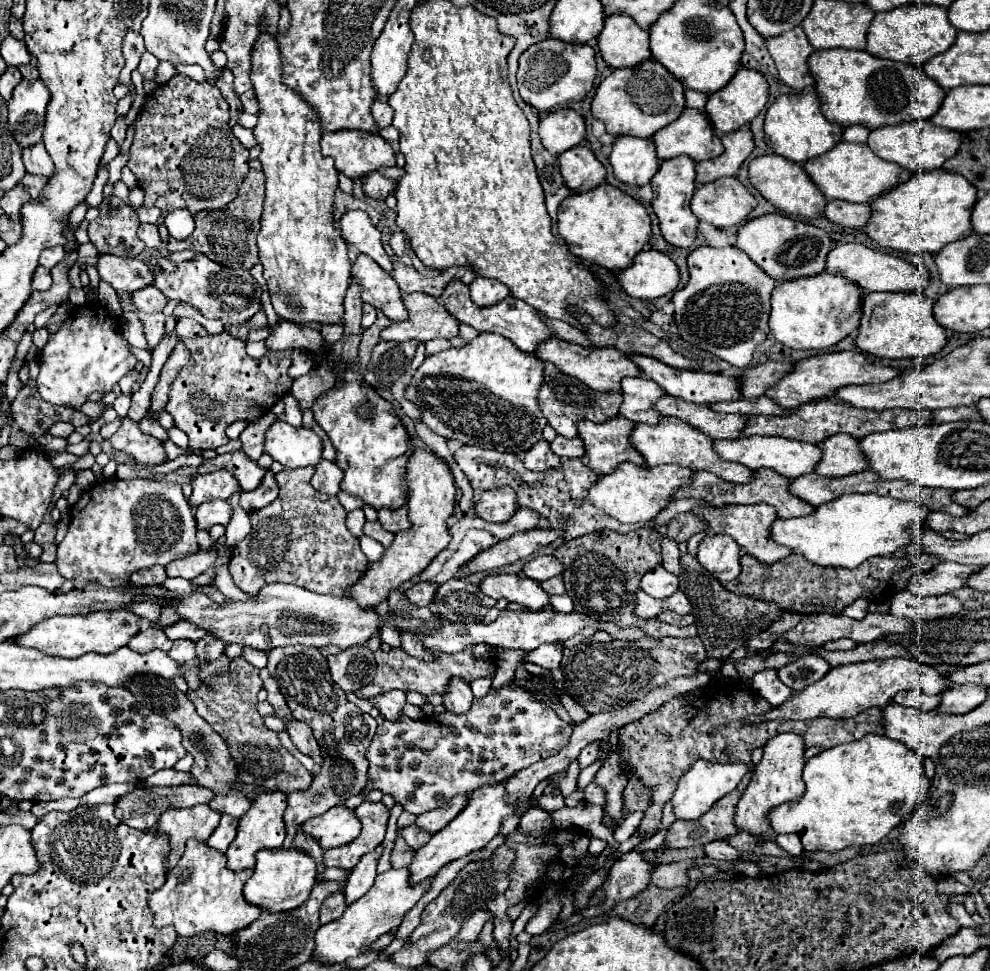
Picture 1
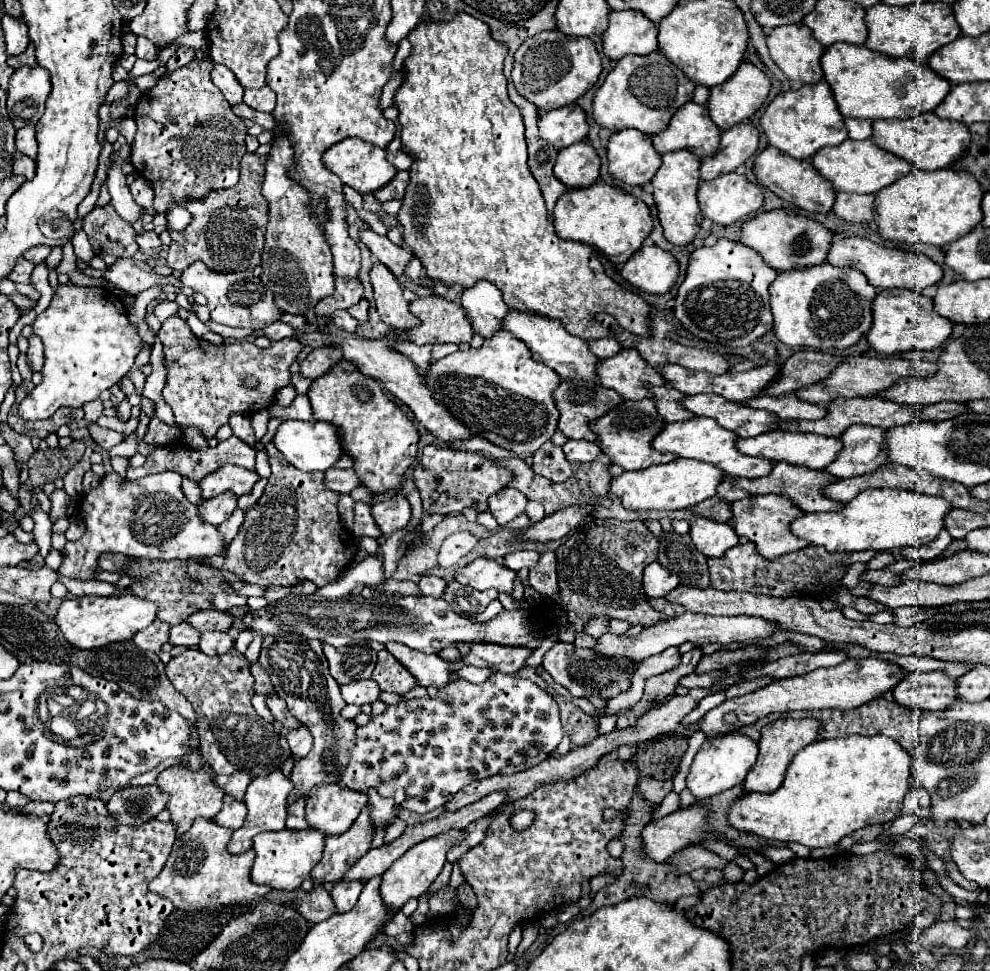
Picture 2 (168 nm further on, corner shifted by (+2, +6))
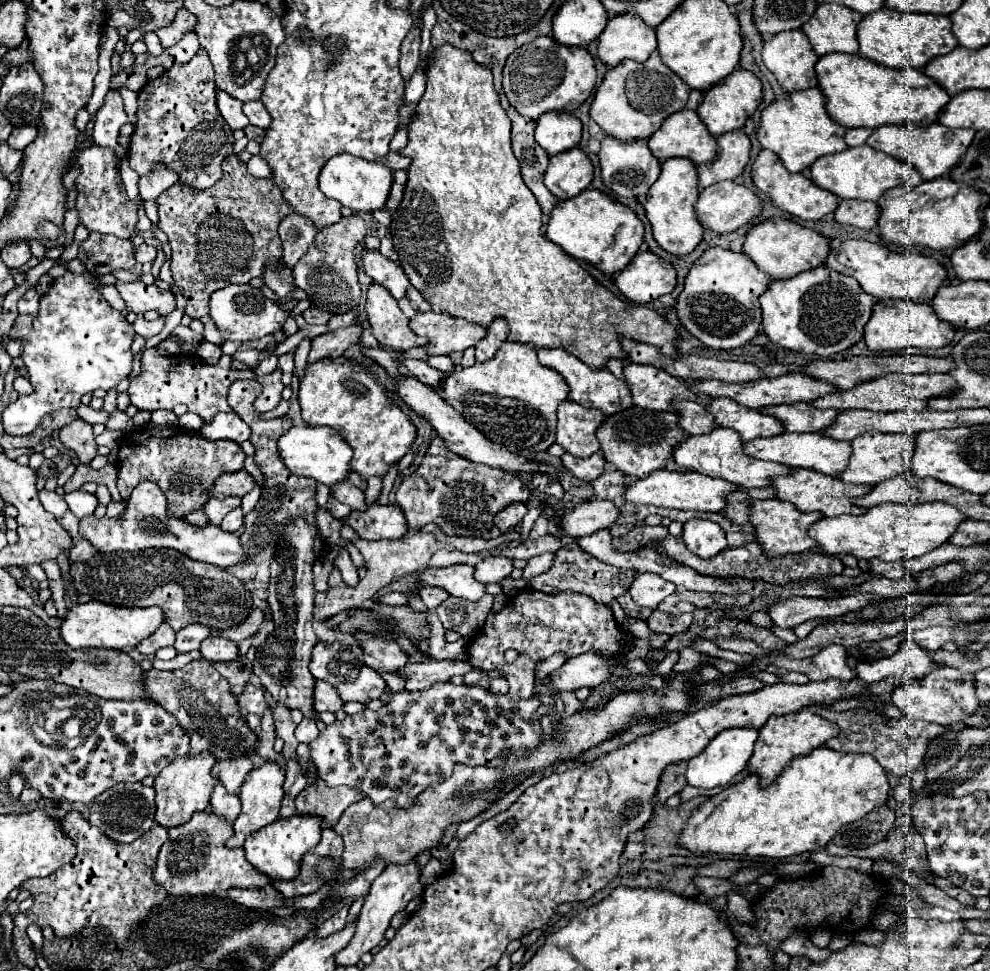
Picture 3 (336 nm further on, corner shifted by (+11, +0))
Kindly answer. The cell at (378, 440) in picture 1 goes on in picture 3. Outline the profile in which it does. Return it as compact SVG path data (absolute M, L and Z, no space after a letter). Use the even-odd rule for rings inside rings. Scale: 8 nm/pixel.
M345 356L325 358L307 366L305 376L301 378L299 406L305 424L329 426L341 432L355 454L351 470L355 470L361 480L369 480L371 476L383 478L415 442L415 426L397 406L389 402L377 378Z

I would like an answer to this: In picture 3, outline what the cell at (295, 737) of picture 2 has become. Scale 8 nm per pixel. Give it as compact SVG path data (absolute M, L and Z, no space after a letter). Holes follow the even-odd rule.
M303 718L303 720L301 720L301 724L297 726L295 736L297 736L297 740L299 740L299 742L309 744L309 740L315 740L315 738L319 736L319 728L317 728L317 724L315 724L313 720Z

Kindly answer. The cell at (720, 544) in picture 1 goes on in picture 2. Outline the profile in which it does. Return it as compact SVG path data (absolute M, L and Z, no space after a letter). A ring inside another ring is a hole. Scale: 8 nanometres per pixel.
M696 518L690 528L690 538L694 546L704 554L712 558L720 558L728 548L736 546L734 542L734 528L728 524L714 522L710 518Z

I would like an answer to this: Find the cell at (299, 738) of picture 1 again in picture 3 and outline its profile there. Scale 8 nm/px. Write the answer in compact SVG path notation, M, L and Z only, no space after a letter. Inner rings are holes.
M249 684L249 686L245 688L245 692L243 692L237 700L239 700L241 712L245 712L245 714L257 714L257 716L263 716L265 710L267 710L265 692L263 692L261 686Z

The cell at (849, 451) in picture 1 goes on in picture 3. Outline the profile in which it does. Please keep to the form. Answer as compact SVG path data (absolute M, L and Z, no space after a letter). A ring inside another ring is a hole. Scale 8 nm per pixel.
M865 432L861 434L857 440L851 442L853 446L853 454L849 458L849 464L843 472L837 474L837 478L841 478L843 482L849 482L849 484L879 484L887 478L893 478L897 474L903 474L907 472L901 464L903 460L903 452L905 456L913 450L913 438L915 436L909 436L909 434L883 434L883 432Z

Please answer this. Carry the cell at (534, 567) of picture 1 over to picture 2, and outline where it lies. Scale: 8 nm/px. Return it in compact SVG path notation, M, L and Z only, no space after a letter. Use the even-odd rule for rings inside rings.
M510 552L504 556L504 566L518 572L522 568L534 568L538 564L540 554L538 552Z

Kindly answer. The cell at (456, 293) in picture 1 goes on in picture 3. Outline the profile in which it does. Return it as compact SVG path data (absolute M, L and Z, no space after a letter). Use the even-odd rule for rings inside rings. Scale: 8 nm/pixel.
M537 348L537 358L543 366L559 372L563 376L563 380L569 386L569 398L587 406L587 408L599 408L603 410L603 414L615 414L619 410L625 410L631 406L631 396L629 396L629 388L625 386L625 382L621 382L619 378L615 378L607 368L601 370L593 370L589 368L583 360L579 360L577 356L573 356L571 352L565 352L563 348Z

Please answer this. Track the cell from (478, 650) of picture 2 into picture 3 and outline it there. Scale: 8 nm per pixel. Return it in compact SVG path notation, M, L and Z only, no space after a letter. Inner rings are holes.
M423 656L419 662L409 662L401 674L407 678L405 690L425 690L433 686L435 682L447 682L451 676L463 676L467 672L475 670L473 664L467 660L435 660L431 656Z

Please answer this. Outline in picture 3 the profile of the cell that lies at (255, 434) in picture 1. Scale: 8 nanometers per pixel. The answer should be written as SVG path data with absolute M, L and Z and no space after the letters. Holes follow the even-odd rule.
M235 412L217 414L199 432L205 440L233 440L237 444L249 440L251 436L251 428Z

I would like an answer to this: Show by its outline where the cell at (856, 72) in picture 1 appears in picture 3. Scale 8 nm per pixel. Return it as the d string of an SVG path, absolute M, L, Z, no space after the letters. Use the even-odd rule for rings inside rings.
M829 52L819 58L815 72L819 78L819 88L827 98L825 108L829 110L829 116L845 128L877 128L883 124L921 122L923 118L927 118L927 124L931 124L949 102L949 94L923 70L893 70L883 64L865 60L859 54Z

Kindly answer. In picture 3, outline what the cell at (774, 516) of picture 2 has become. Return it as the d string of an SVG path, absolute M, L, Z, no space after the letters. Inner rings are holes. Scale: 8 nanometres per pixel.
M773 498L773 500L751 500L749 510L751 510L749 520L755 528L755 538L761 544L761 550L767 558L795 554L795 552L807 552L807 550L817 548L817 542L807 536L807 530L813 522L817 522L821 518L819 512L803 514L791 502L783 502L777 498Z

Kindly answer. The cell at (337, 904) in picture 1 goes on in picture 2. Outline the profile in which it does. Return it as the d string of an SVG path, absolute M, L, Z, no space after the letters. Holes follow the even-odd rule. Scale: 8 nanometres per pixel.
M316 884L310 892L304 892L302 888L290 890L290 892L288 890L270 890L264 898L268 902L292 906L312 924L328 920L334 914L334 900L320 884Z

